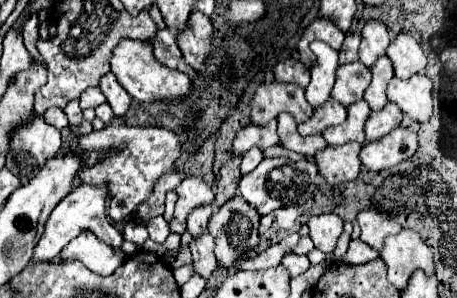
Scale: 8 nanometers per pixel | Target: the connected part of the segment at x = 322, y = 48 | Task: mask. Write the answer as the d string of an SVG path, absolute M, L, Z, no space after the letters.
M314 41L310 45L310 49L314 51L314 55L318 57L314 67L310 69L312 73L312 81L306 87L306 99L308 103L318 109L322 107L328 99L330 99L330 91L334 87L336 81L336 69L338 69L338 53L334 49L330 49L326 43L322 41Z

